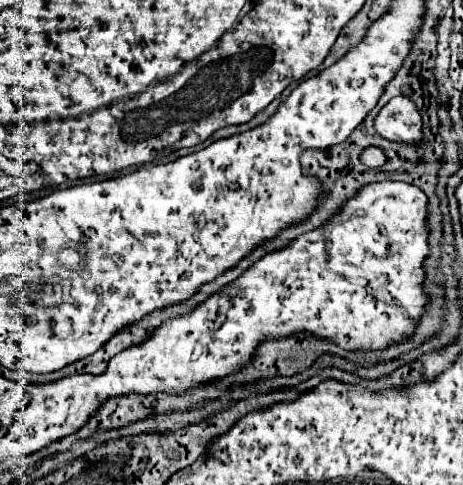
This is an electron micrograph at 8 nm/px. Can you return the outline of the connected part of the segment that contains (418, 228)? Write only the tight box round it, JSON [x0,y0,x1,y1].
[47,181,429,441]

